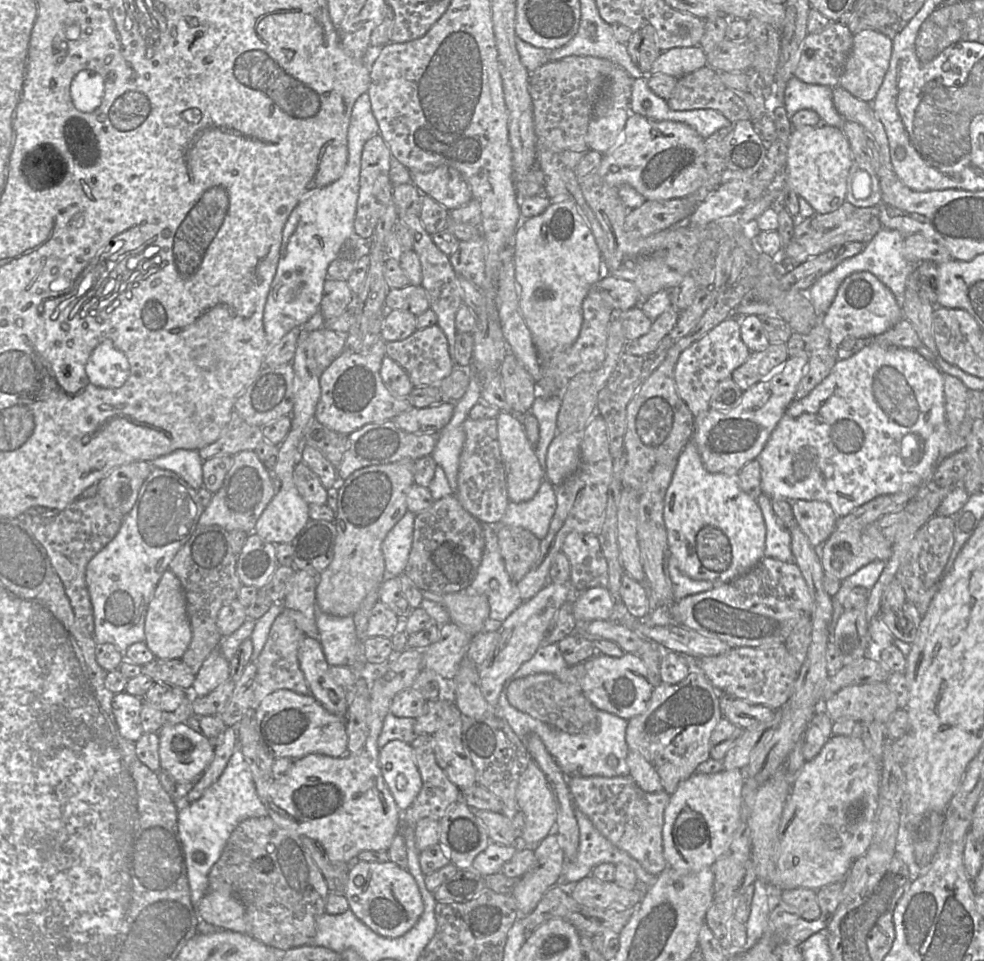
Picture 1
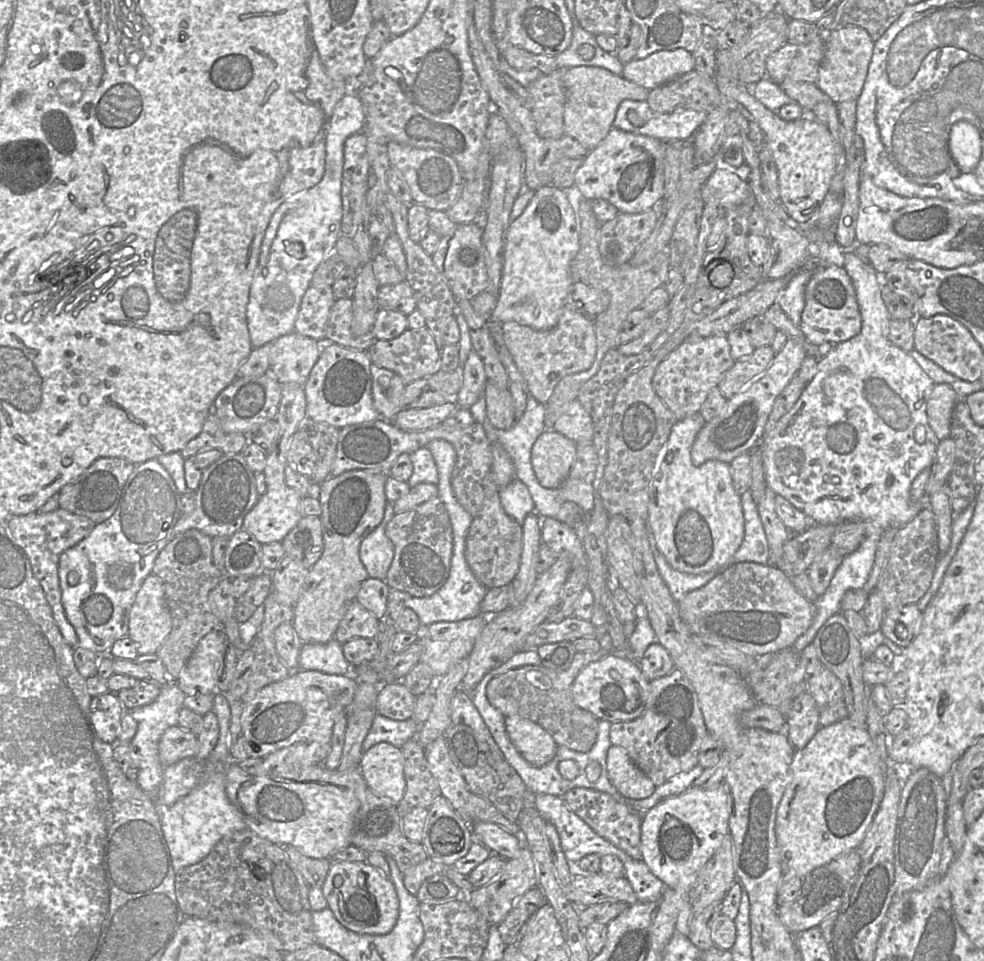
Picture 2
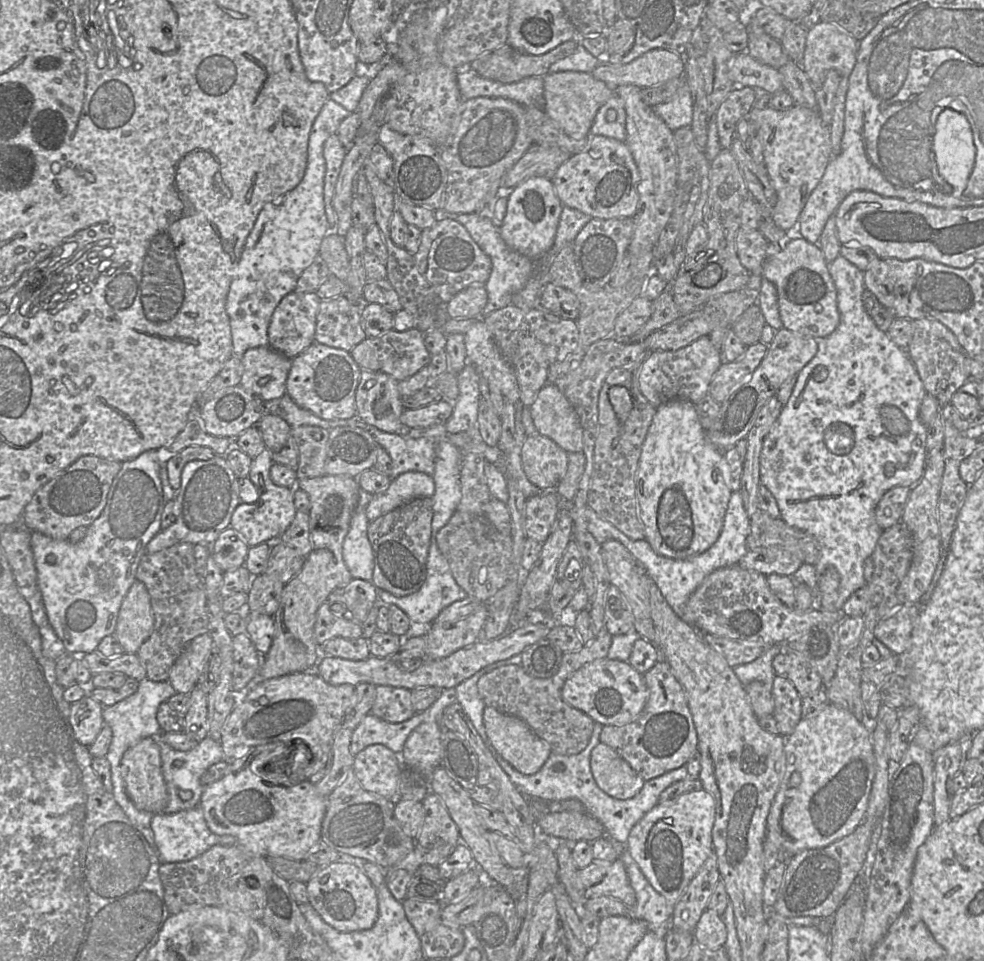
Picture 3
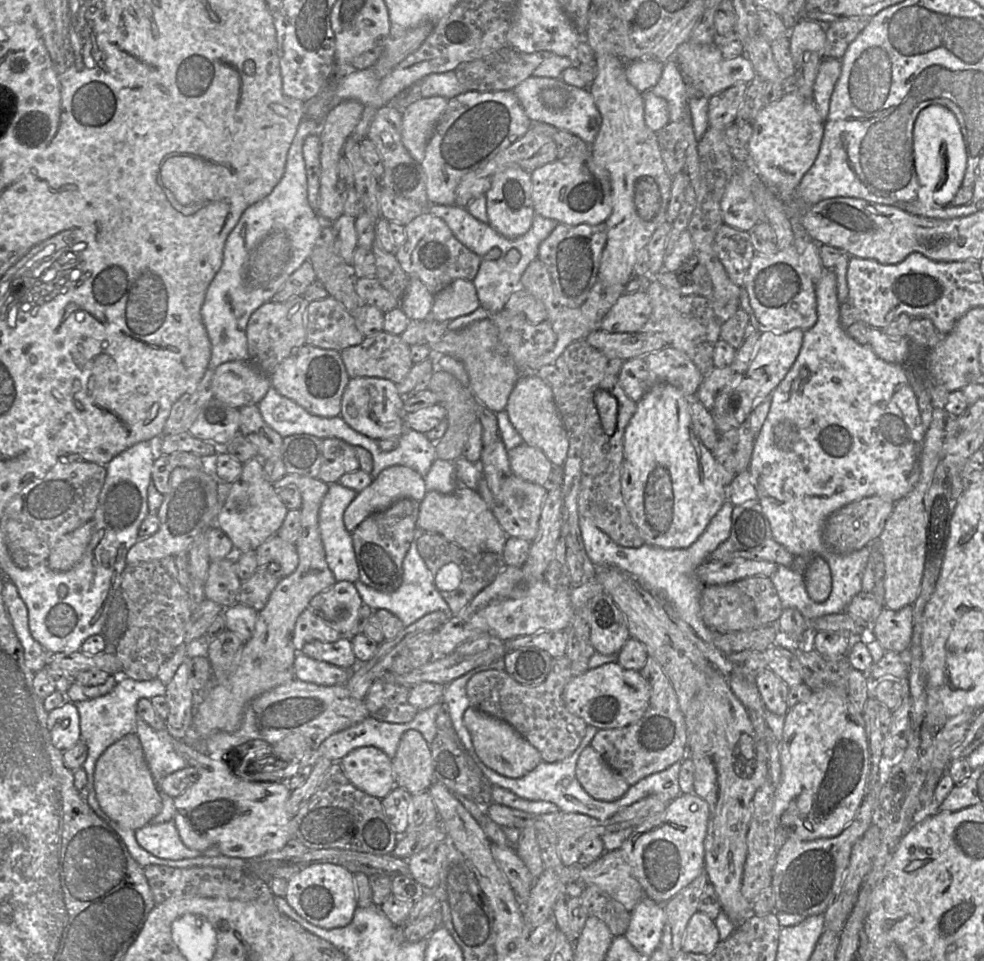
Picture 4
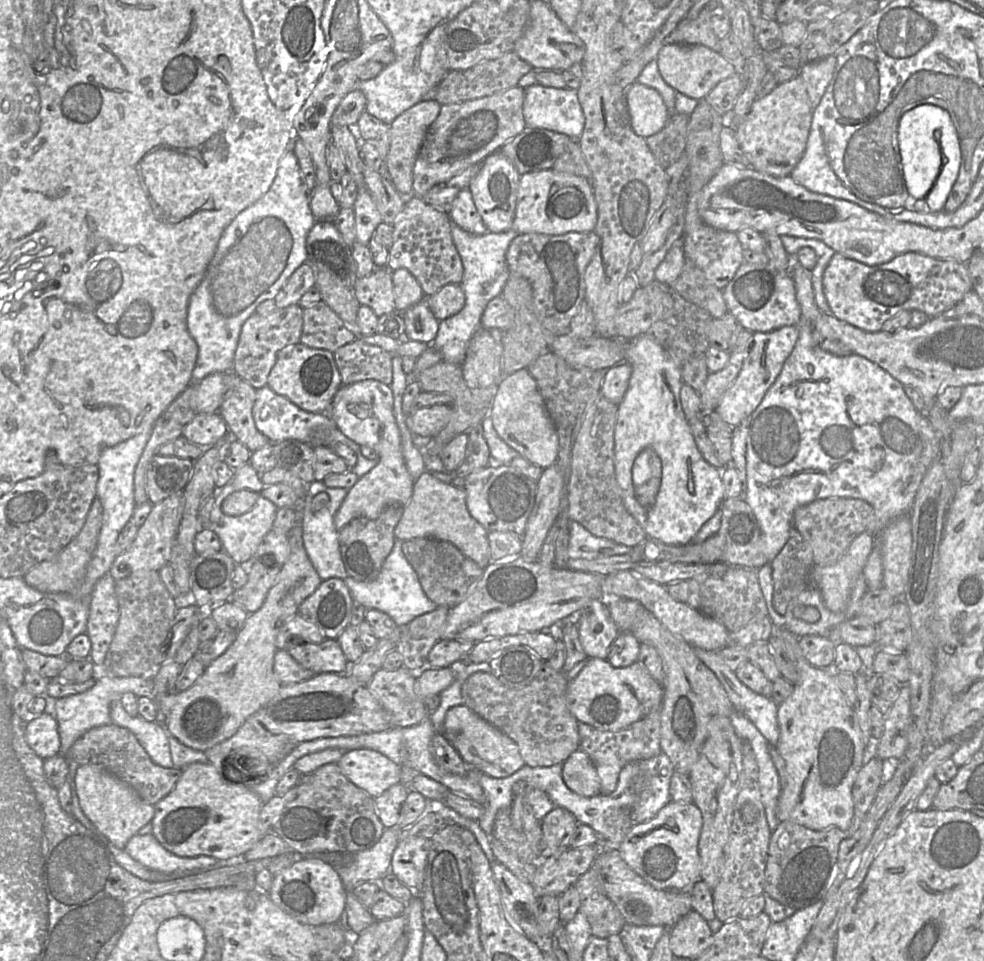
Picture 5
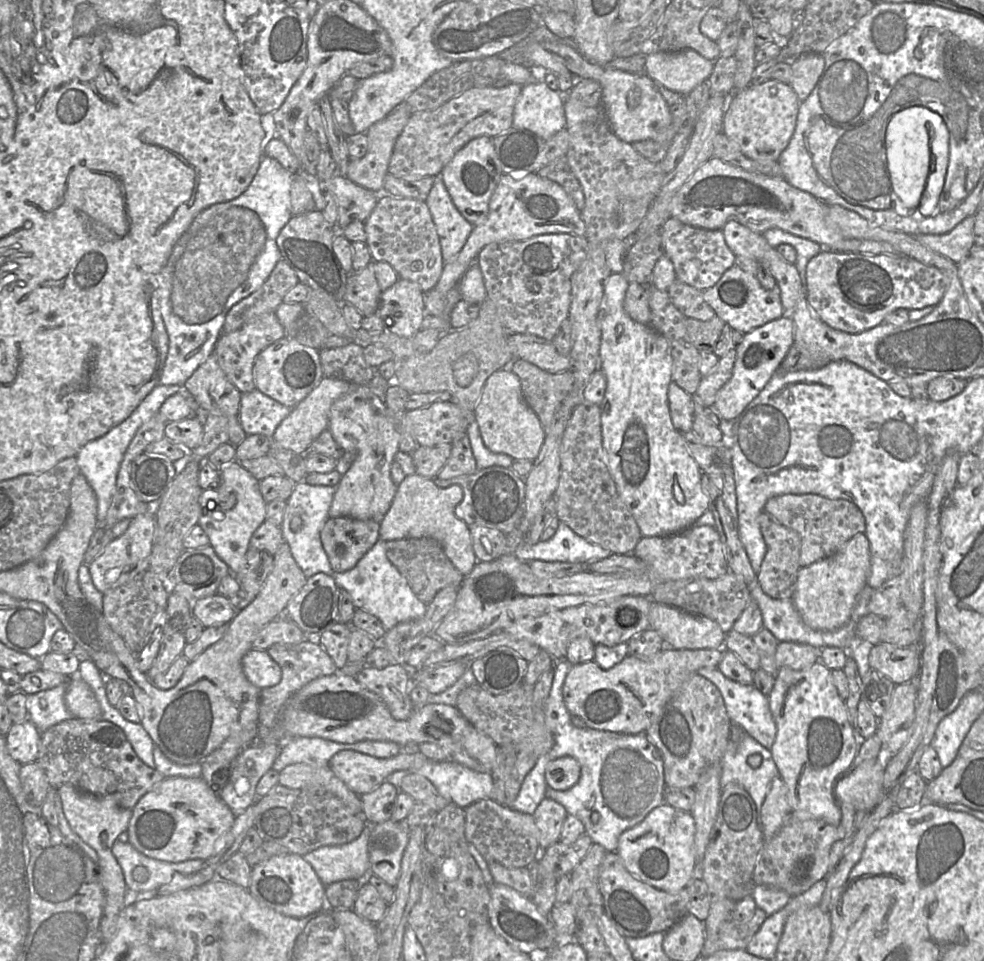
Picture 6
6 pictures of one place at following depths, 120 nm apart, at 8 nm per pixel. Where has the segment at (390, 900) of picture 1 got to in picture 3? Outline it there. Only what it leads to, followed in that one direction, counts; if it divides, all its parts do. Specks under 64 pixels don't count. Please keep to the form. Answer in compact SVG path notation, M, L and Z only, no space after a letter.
M333 862L319 867L306 883L309 904L322 919L340 932L354 932L373 927L378 917L377 889L370 879L353 863Z

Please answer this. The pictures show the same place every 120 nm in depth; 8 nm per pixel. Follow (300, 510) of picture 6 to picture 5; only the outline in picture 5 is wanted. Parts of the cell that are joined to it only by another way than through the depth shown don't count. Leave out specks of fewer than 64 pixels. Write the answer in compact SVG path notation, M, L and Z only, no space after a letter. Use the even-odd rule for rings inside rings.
M315 480L307 485L307 492L303 499L303 516L301 517L303 544L311 563L322 580L330 578L340 578L344 580L348 577L341 557L338 531L333 523L333 516L343 502L347 492L348 489L329 488L325 486L322 481L318 482ZM322 492L328 495L328 503L320 509L312 511L313 497Z

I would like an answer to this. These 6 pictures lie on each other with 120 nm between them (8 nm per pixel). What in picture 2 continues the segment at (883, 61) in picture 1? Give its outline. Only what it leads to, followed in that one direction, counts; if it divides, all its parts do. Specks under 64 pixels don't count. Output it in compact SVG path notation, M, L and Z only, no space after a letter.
M855 25L842 26L824 31L822 34L824 35L825 52L816 85L834 103L856 101L862 92L867 77L874 40L865 29Z

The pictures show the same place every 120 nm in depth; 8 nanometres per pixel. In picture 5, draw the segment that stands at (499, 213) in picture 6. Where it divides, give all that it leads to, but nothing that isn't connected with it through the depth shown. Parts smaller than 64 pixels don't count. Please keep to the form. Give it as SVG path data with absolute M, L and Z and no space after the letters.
M550 169L520 175L511 231L518 235L538 233L561 235L591 232L597 222L597 205L589 179Z

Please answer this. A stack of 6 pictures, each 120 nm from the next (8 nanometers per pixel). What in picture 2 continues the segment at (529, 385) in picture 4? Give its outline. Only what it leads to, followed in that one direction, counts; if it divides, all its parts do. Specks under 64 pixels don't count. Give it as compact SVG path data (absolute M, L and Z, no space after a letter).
M577 400L568 405L567 410L554 422L552 429L576 444L592 442L594 435L592 418Z

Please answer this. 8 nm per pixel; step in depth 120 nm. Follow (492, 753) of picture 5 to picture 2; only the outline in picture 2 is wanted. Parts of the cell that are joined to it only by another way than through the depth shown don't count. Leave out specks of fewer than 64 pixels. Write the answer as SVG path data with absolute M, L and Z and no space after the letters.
M509 715L505 717L505 727L515 748L531 765L544 766L555 756L559 746L537 723L520 716Z

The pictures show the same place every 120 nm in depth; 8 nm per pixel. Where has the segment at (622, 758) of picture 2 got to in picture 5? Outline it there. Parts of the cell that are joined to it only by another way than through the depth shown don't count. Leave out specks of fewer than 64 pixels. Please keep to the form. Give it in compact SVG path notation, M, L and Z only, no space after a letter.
M577 749L563 762L562 778L567 787L582 796L601 794L601 781L589 755Z

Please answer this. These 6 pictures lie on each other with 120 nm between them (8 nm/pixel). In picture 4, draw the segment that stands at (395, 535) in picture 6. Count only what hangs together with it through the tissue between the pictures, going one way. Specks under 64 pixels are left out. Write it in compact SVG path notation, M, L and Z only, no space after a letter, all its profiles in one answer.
M458 486L450 494L441 494L436 491L427 491L424 498L420 501L419 513L416 521L419 531L437 533L445 537L471 553L492 552L501 555L505 543L509 536L500 526L498 520L492 512L487 502L482 498L477 490L466 486Z

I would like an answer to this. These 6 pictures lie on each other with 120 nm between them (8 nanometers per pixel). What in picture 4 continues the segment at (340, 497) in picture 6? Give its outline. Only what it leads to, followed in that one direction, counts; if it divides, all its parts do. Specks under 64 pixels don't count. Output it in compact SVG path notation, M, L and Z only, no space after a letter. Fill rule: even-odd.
M375 377L350 378L342 395L340 417L353 430L376 441L398 438L405 427L403 397L399 395L396 384L389 380ZM390 466L357 493L343 513L343 524L351 532L369 515L403 498L421 501L426 492L423 476L405 466Z

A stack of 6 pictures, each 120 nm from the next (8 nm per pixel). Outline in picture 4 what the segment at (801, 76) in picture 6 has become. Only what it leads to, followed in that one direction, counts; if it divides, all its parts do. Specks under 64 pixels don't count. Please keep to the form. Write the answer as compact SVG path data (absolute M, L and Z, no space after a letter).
M824 58L824 60L819 65L818 73L813 87L813 99L816 105L816 109L819 112L819 115L823 121L823 130L824 122L829 112L830 98L835 88L835 85L840 77L840 74L841 74L841 61L839 59Z

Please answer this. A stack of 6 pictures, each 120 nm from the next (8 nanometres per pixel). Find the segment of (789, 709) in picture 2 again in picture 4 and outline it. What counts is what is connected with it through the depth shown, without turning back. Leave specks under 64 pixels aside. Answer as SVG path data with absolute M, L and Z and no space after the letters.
M768 668L755 674L755 682L766 709L778 716L785 716L789 710L787 696L790 687Z

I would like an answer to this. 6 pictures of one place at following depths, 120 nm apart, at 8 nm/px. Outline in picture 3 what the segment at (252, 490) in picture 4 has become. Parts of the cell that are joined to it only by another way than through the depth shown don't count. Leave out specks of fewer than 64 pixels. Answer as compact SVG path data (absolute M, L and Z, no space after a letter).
M266 449L252 459L248 478L257 488L259 497L253 503L239 504L231 517L230 527L236 530L250 547L263 543L269 545L278 540L292 522L297 511L293 503L294 489L280 487L272 482L270 478L272 465L271 455Z

